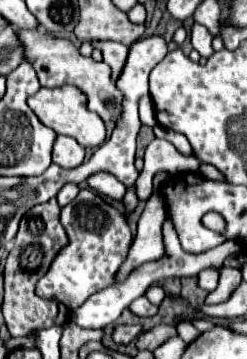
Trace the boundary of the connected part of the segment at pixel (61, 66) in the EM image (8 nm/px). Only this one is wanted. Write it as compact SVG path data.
M40 26L38 30L18 30L24 46L26 46L26 60L34 64L38 80L46 88L72 84L80 88L88 98L88 108L96 112L102 120L120 120L122 118L122 90L116 86L112 78L112 70L104 62L94 62L92 58L80 56L78 48L60 38L52 38Z

